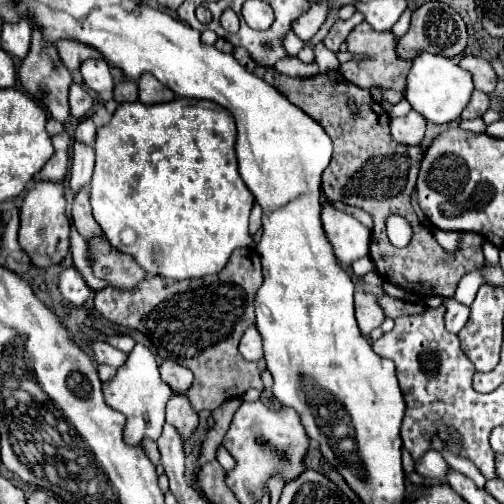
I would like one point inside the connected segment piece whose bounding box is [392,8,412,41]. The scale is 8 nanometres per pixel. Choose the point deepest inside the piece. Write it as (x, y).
(401, 27)

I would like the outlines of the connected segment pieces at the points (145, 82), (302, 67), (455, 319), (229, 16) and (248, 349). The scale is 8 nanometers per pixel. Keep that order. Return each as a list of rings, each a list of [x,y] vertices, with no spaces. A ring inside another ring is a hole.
[[[144,72],[144,76],[140,76],[138,90],[140,90],[142,104],[160,104],[160,102],[170,102],[176,98],[176,94],[164,84],[160,84],[150,72],[148,74]]]
[[[290,56],[290,58],[284,58],[280,60],[276,66],[274,66],[276,72],[280,74],[288,74],[288,76],[312,76],[312,74],[318,74],[318,68],[314,64],[302,64],[296,56]]]
[[[446,298],[446,300],[444,300],[444,306],[446,306],[446,314],[444,314],[444,318],[446,318],[446,328],[448,328],[450,332],[458,334],[458,332],[464,328],[464,324],[468,322],[470,308],[464,306],[464,304],[460,304],[456,298]]]
[[[227,9],[223,12],[220,18],[220,23],[222,27],[230,33],[236,33],[239,30],[240,26],[239,18],[230,9]],[[226,26],[230,26],[230,28],[226,28]]]
[[[248,326],[248,330],[244,332],[242,336],[242,342],[240,342],[240,354],[250,360],[250,362],[256,362],[264,356],[262,352],[262,340],[260,340],[260,332],[252,326]]]

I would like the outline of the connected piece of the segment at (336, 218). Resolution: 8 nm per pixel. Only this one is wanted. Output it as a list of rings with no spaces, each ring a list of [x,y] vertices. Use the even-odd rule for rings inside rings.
[[[326,201],[322,206],[321,221],[326,230],[326,238],[342,266],[352,266],[356,260],[368,254],[370,230],[362,226],[354,216],[344,214]]]

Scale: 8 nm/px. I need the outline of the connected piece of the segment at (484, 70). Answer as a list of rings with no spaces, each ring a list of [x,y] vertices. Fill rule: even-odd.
[[[464,56],[458,62],[458,66],[462,66],[468,72],[472,72],[472,76],[474,76],[474,88],[478,88],[478,90],[482,90],[486,94],[494,92],[494,88],[496,88],[496,72],[494,72],[494,68],[492,68],[490,62],[482,60],[478,56]]]

